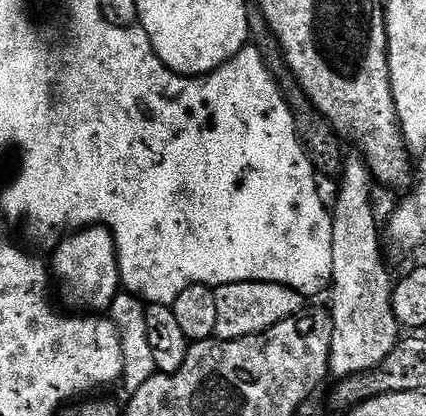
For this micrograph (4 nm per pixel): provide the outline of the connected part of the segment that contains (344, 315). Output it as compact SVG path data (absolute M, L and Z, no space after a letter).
M349 161L345 165L340 191L336 194L336 210L334 206L331 211L333 344L328 369L340 380L383 366L402 334L392 307L394 278L388 275L380 251L382 226L376 223L376 210L372 207L374 179L368 167L357 162Z

